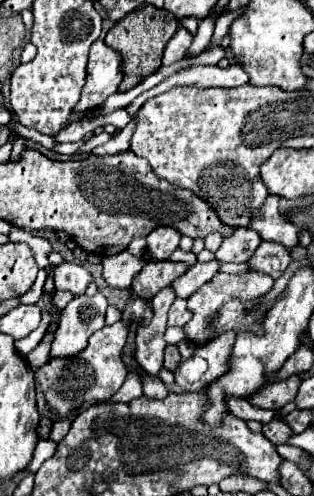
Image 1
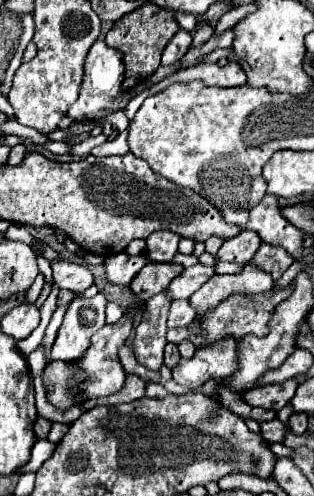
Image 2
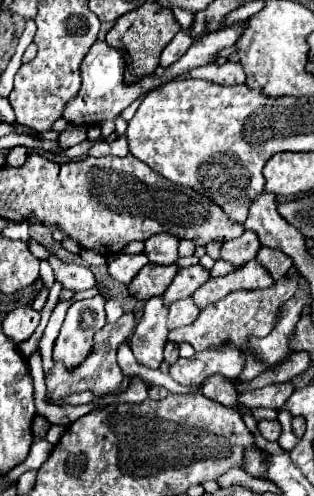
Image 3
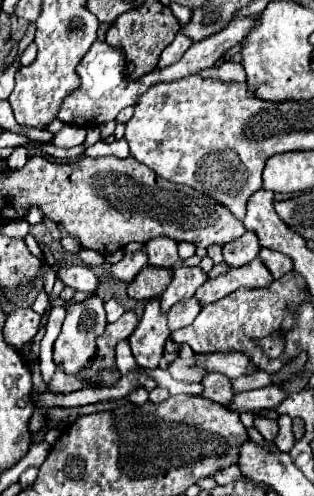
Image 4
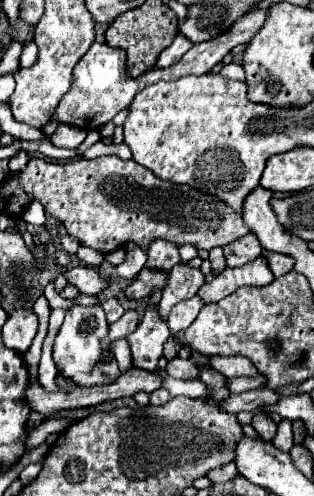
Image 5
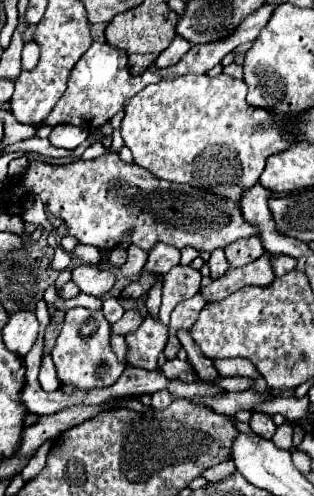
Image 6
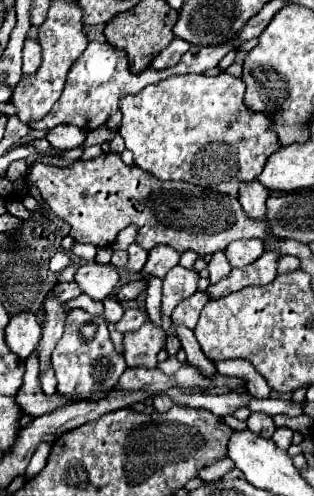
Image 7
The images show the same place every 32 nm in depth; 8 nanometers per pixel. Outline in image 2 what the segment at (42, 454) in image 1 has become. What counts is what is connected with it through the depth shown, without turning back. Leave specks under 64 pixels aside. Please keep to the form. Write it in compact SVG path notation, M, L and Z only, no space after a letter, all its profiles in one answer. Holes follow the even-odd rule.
M36 440L34 448L32 448L32 454L30 454L30 460L23 467L17 469L15 473L36 472L42 466L42 462L52 456L54 448L56 446L52 442L48 442L48 440Z

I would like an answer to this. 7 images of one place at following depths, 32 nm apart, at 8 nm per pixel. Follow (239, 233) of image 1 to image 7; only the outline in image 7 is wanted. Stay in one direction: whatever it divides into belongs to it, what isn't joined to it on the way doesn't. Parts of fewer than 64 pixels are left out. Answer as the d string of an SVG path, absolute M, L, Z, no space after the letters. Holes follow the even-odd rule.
M258 238L252 240L236 240L226 248L226 258L230 260L232 268L244 268L252 264L264 252L264 242Z

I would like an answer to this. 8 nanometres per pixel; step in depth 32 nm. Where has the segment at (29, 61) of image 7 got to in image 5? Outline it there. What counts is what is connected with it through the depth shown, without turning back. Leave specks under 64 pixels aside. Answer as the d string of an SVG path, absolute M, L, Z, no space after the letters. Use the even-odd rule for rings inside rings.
M28 42L24 44L24 50L22 50L22 56L20 56L20 66L22 68L30 68L34 66L38 60L38 46L34 42Z

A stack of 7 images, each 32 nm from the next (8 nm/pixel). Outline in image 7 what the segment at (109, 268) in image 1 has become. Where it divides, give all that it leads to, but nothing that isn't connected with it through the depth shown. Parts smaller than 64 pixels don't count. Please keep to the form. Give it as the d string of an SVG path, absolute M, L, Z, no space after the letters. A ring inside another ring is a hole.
M130 244L128 254L130 254L130 260L128 260L128 266L126 266L126 268L128 268L130 272L140 272L142 266L146 264L146 260L148 260L148 250L140 248L138 244Z

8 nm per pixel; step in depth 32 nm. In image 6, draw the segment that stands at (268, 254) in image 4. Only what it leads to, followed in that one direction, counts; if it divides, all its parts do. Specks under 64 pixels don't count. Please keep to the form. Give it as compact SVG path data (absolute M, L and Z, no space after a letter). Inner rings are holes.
M276 256L274 258L274 272L276 276L284 276L296 268L296 258L292 256Z

